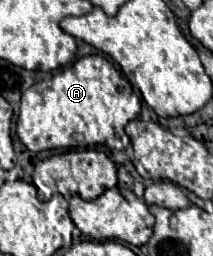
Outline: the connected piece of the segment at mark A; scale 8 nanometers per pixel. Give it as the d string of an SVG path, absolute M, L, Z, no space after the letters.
M86 55L56 73L50 81L38 81L22 93L16 135L36 153L46 149L84 149L88 145L124 149L124 127L138 115L140 99L128 79L106 57Z

